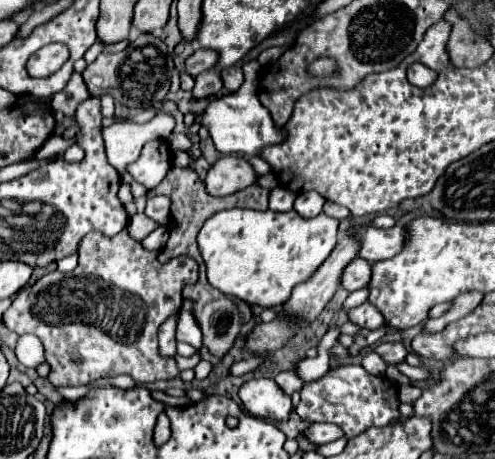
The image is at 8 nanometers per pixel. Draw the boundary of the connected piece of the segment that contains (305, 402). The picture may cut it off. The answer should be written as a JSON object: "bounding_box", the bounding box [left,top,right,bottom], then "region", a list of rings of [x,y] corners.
{"bounding_box":[295,363,401,439],"region":[[[345,363],[331,367],[317,381],[303,383],[301,401],[295,407],[295,413],[307,423],[313,421],[335,423],[343,427],[345,437],[351,439],[369,427],[383,427],[389,425],[393,419],[399,419],[401,415],[397,407],[399,407],[399,397],[391,379],[371,375],[363,369],[363,365]]]}

